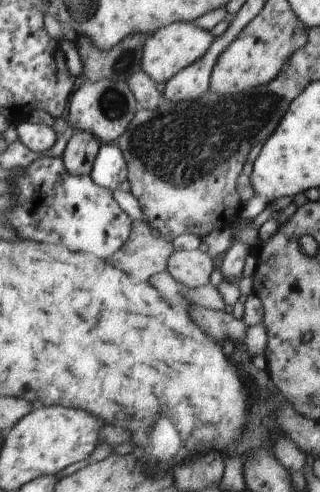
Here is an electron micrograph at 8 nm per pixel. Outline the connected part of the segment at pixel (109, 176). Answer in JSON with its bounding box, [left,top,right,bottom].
[91,143,128,191]

